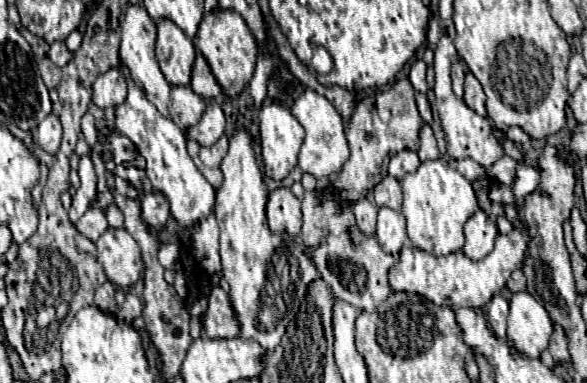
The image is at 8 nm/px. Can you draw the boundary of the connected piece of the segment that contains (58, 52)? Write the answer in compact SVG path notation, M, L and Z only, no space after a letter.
M56 41L50 45L48 57L57 64L58 67L65 66L71 59L73 53L68 50L65 43Z

